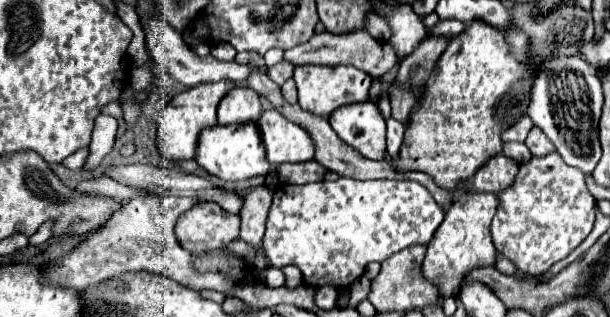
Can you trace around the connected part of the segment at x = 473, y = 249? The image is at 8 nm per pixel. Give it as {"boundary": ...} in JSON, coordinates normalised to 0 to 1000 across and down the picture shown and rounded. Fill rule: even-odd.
{"boundary":[[[787,606],[774,618],[761,612],[731,669],[721,719],[715,719],[702,770],[695,833],[689,839],[689,864],[718,909],[721,940],[744,934],[744,921],[754,909],[754,883],[761,883],[761,871],[770,864],[774,852],[793,845],[793,839],[813,839],[816,795],[803,744],[803,700],[813,669],[813,644],[816,644],[813,618],[800,606]]]}

